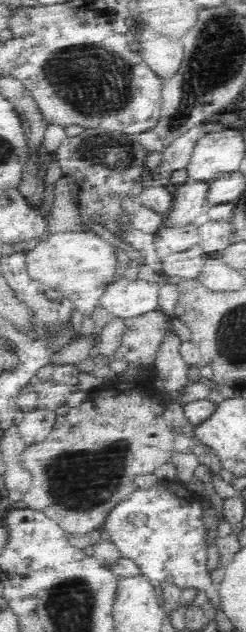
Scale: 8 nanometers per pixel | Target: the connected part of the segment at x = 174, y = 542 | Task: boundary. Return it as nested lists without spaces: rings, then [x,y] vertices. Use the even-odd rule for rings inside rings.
[[[166,478],[150,488],[136,487],[125,501],[109,511],[101,529],[109,533],[121,556],[133,561],[140,574],[151,582],[168,582],[181,589],[195,589],[204,592],[206,600],[217,593],[207,567],[207,525],[195,486]]]

